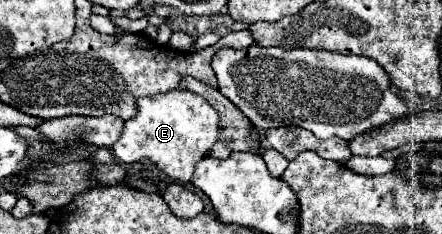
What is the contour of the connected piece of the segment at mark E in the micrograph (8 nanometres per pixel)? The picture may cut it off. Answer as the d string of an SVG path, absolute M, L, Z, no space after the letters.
M175 90L153 98L137 100L137 114L125 122L121 138L113 144L113 156L121 162L151 160L157 168L179 182L189 182L193 166L207 156L219 140L219 116L215 108L201 96L189 90Z

